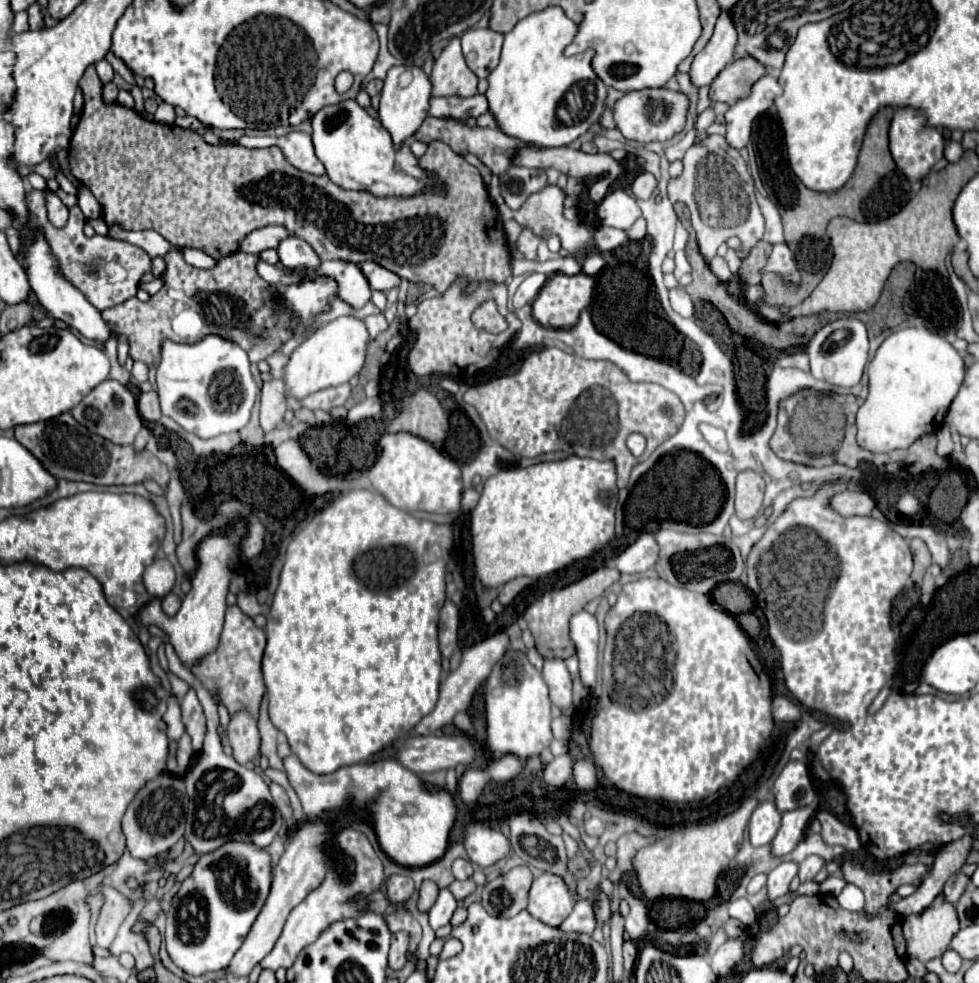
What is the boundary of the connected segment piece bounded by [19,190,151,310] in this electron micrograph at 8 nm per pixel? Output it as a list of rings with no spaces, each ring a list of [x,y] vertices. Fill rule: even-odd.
[[[39,190],[27,192],[27,208],[29,208],[29,222],[25,226],[21,226],[19,258],[25,258],[25,250],[35,240],[35,230],[37,230],[39,234],[43,234],[53,256],[57,258],[59,274],[63,278],[67,278],[67,282],[71,282],[97,310],[117,306],[137,294],[135,284],[139,284],[139,280],[145,272],[151,272],[151,256],[143,248],[131,246],[129,242],[113,240],[113,238],[101,238],[101,236],[87,238],[83,234],[85,222],[83,222],[81,210],[77,206],[71,208],[69,222],[65,228],[61,228],[61,230],[53,228],[47,220],[43,192],[39,192]]]

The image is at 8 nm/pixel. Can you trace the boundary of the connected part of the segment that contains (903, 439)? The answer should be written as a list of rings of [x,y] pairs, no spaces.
[[[927,328],[893,332],[877,348],[869,368],[869,396],[857,412],[857,442],[873,452],[909,448],[919,436],[937,432],[963,384],[963,358],[953,344]]]

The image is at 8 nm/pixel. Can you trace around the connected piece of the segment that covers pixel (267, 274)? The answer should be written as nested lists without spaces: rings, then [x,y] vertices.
[[[259,262],[257,264],[257,274],[269,282],[269,284],[289,284],[289,282],[295,282],[297,278],[295,276],[289,276],[289,274],[283,274],[283,268],[281,264],[279,266],[271,266],[267,262]]]

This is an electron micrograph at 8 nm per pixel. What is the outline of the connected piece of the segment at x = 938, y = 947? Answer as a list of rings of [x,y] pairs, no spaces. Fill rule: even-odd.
[[[939,898],[925,908],[921,914],[911,914],[905,918],[905,938],[907,938],[907,956],[921,962],[939,958],[959,930],[959,920],[953,904],[947,904]]]

